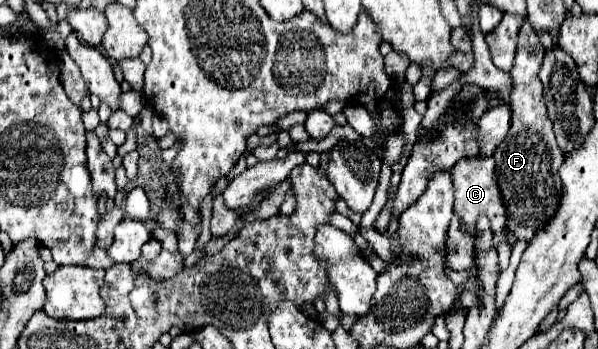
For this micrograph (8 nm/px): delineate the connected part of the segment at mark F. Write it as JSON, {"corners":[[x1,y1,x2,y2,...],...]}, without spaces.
{"corners":[[525,23,519,31,517,57,511,69,513,75,513,93,511,93,511,129,501,141,499,149,493,153,495,175,501,189,507,229,515,239,531,241,539,229,543,229,557,213,561,203,561,179,557,169,565,161,565,155,559,151,553,135,553,123,547,117,547,107,543,99,543,85,539,79,539,69,543,63,545,49,539,43,531,25]]}

